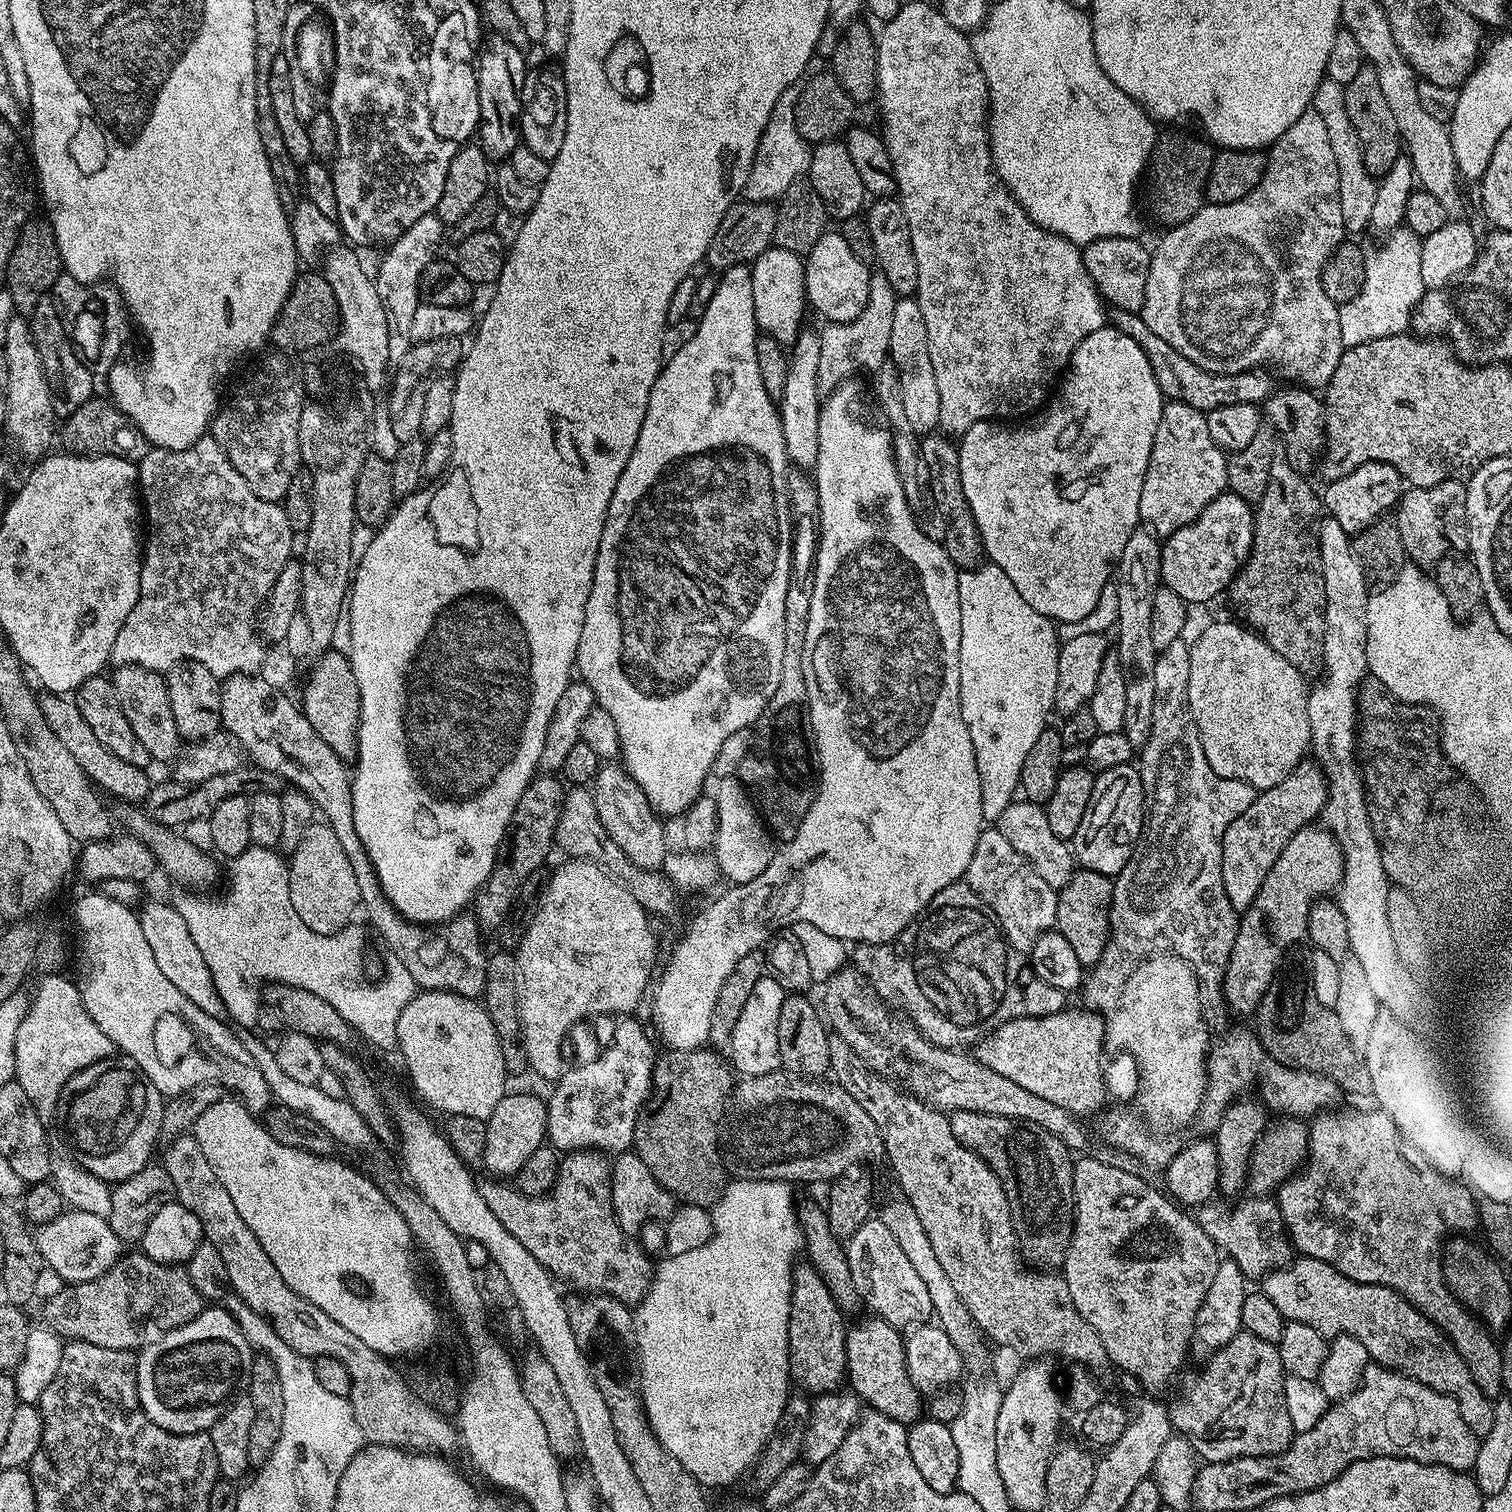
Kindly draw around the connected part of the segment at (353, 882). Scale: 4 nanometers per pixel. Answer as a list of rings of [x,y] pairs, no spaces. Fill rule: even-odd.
[[[313,822],[305,828],[302,842],[290,853],[288,864],[288,881],[290,882],[290,902],[294,902],[294,910],[310,930],[318,934],[334,934],[341,932],[346,925],[353,923],[352,916],[361,907],[358,878],[354,878],[354,869],[350,866],[350,858],[342,850],[338,838],[334,838],[334,830],[330,830],[323,822]]]

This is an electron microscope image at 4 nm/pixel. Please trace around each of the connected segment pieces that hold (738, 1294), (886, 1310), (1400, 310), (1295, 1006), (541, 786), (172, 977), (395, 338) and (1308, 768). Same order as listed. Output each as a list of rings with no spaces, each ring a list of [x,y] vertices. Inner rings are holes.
[[[738,1180],[727,1185],[718,1203],[713,1204],[712,1236],[698,1250],[686,1250],[686,1254],[668,1256],[661,1264],[655,1265],[652,1286],[640,1303],[634,1308],[636,1325],[636,1346],[640,1358],[640,1397],[644,1403],[644,1414],[648,1425],[658,1442],[705,1489],[724,1488],[755,1469],[756,1461],[764,1452],[768,1440],[775,1434],[778,1422],[790,1395],[788,1374],[788,1323],[790,1322],[790,1302],[792,1301],[792,1273],[797,1267],[796,1251],[802,1248],[800,1219],[796,1217],[797,1205],[792,1204],[791,1183],[783,1180]]]
[[[873,1218],[858,1226],[856,1233],[846,1241],[846,1251],[850,1276],[854,1278],[860,1299],[876,1311],[873,1313],[879,1319],[885,1320],[887,1324],[905,1326],[927,1321],[932,1316],[930,1293],[926,1285],[922,1278],[918,1278],[914,1265],[908,1261],[902,1246],[898,1246],[894,1234],[890,1234],[890,1226],[886,1226],[883,1219]]]
[[[1401,226],[1383,240],[1382,246],[1367,255],[1366,279],[1358,296],[1339,305],[1339,329],[1345,347],[1362,345],[1375,338],[1403,335],[1411,325],[1412,309],[1426,291],[1422,280],[1421,237]]]
[[[1285,963],[1276,973],[1275,980],[1268,988],[1268,993],[1260,1000],[1259,1006],[1254,1013],[1256,1025],[1254,1031],[1260,1037],[1260,1045],[1268,1051],[1280,1064],[1288,1068],[1298,1068],[1305,1072],[1313,1072],[1319,1076],[1325,1076],[1340,1087],[1341,1093],[1352,1096],[1367,1097],[1372,1090],[1368,1068],[1363,1064],[1357,1049],[1346,1038],[1346,1030],[1342,1030],[1342,1022],[1338,1022],[1338,1014],[1333,1009],[1322,1006],[1314,994],[1312,985],[1312,973],[1309,965]]]
[[[552,774],[533,776],[526,790],[522,790],[518,806],[514,806],[514,814],[508,823],[508,833],[505,834],[504,843],[496,855],[496,869],[480,887],[474,901],[474,915],[485,933],[495,933],[504,925],[522,882],[526,882],[526,878],[530,878],[532,872],[541,871],[545,867],[544,859],[547,858],[548,851],[554,848],[554,833],[566,795],[565,785],[556,779],[557,777]]]
[[[148,900],[139,907],[137,916],[142,926],[142,934],[145,935],[146,942],[153,951],[154,962],[157,963],[158,970],[174,986],[177,986],[186,998],[190,998],[203,1013],[221,1019],[225,1015],[224,1003],[216,992],[213,976],[210,974],[209,967],[206,966],[202,952],[195,945],[190,930],[186,927],[185,919],[178,914],[175,905],[169,901],[166,903],[160,900]]]
[[[435,214],[418,218],[410,230],[406,230],[397,240],[387,245],[384,257],[380,260],[380,269],[374,272],[378,286],[378,298],[382,298],[382,307],[386,310],[386,330],[390,334],[389,361],[399,362],[412,348],[414,341],[410,338],[410,329],[414,319],[414,310],[422,302],[420,279],[422,270],[434,259],[437,259],[440,243],[446,240],[446,226]]]
[[[1305,758],[1290,775],[1278,782],[1278,786],[1270,786],[1257,794],[1254,802],[1250,802],[1250,806],[1246,806],[1230,826],[1226,826],[1226,834],[1222,838],[1222,886],[1233,908],[1247,910],[1251,906],[1258,890],[1262,890],[1262,882],[1266,882],[1266,874],[1270,874],[1270,866],[1274,866],[1274,862],[1278,862],[1278,854],[1286,850],[1286,842],[1290,842],[1298,830],[1309,827],[1315,816],[1317,819],[1323,813],[1327,797],[1328,779],[1315,759]]]

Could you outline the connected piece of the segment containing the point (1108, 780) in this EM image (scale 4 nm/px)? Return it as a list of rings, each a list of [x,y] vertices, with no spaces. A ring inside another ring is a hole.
[[[1129,762],[1101,771],[1094,782],[1090,806],[1070,841],[1075,863],[1080,868],[1089,868],[1098,874],[1114,878],[1122,870],[1122,866],[1126,866],[1126,862],[1130,862],[1132,851],[1136,848],[1136,844],[1140,840],[1140,832],[1144,828],[1145,811],[1144,787],[1139,767],[1135,763]]]

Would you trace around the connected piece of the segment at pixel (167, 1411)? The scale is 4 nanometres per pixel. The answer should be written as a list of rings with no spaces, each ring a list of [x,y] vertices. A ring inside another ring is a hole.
[[[208,1306],[186,1326],[170,1330],[158,1342],[139,1349],[136,1389],[142,1410],[162,1430],[182,1434],[208,1432],[245,1391],[254,1350],[224,1306]]]

